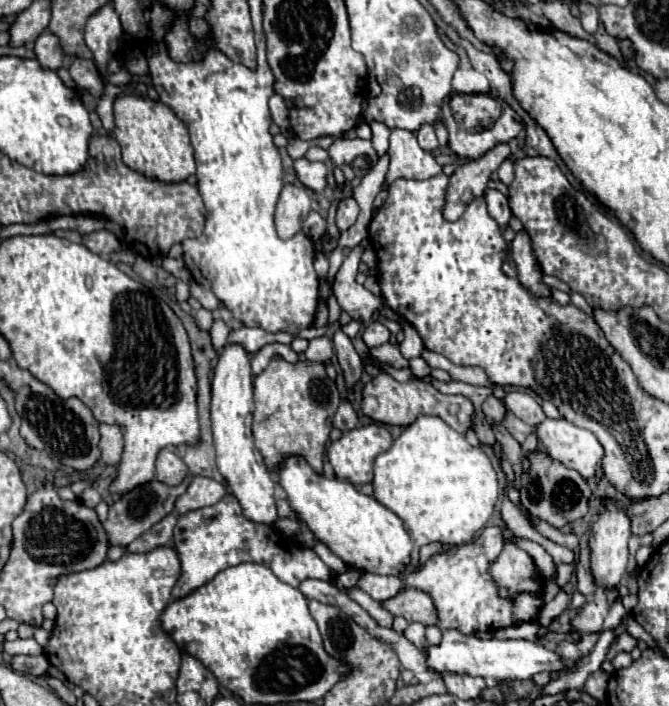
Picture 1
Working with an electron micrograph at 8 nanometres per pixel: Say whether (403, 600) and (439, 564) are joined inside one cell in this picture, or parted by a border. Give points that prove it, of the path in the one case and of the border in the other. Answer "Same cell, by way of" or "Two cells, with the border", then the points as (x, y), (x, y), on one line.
Two cells, with the border (404, 586), (419, 589), (430, 595), (438, 614), (437, 625)

